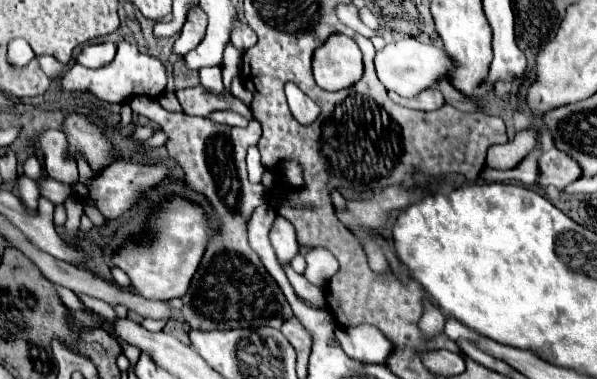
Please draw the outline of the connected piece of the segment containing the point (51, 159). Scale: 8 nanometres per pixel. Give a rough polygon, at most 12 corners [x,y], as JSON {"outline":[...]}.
{"outline":[[48,130],[36,140],[50,178],[72,186],[76,162],[66,158],[66,136]]}

